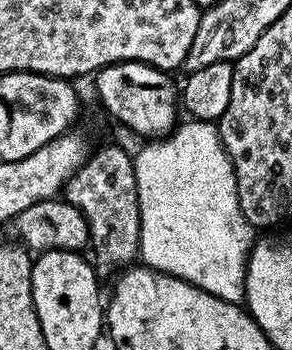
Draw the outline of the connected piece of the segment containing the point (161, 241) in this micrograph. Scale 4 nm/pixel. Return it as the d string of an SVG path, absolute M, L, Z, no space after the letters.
M181 121L167 136L157 137L155 140L149 141L152 142L149 146L142 147L138 152L135 151L134 176L138 180L138 204L140 205L140 253L138 258L143 265L149 266L151 270L157 270L163 274L173 274L175 278L181 278L184 282L195 286L201 286L206 292L210 292L222 300L240 304L244 302L244 277L248 267L248 254L252 251L254 229L239 210L236 177L224 151L224 145L220 143L219 129L211 122L187 121Z

